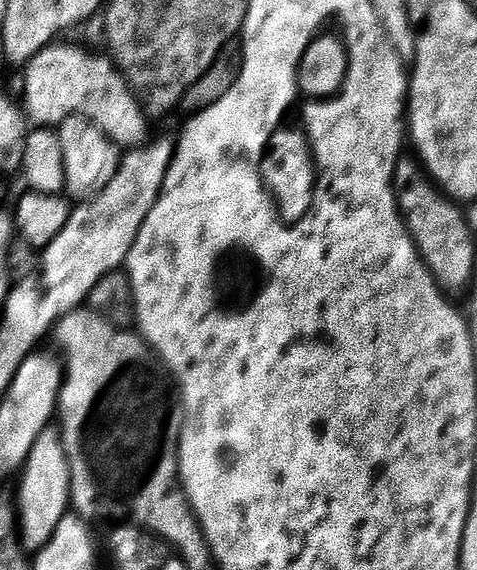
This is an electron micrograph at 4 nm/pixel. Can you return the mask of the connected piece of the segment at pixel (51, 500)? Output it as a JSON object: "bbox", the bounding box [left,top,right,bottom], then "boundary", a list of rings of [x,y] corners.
{"bbox":[16,429,71,553],"boundary":[[[47,429],[32,445],[26,466],[20,472],[22,484],[16,494],[16,510],[20,524],[20,542],[27,552],[37,553],[56,533],[60,521],[71,510],[70,463],[62,448],[62,437],[57,430]]]}

